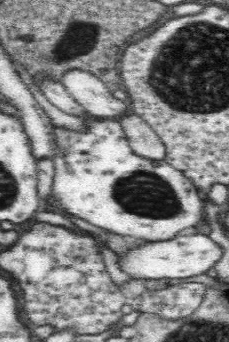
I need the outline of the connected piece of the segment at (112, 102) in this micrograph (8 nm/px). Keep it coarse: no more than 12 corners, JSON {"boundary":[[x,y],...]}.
{"boundary":[[68,70],[61,83],[89,117],[119,120],[130,103],[97,75]]}

